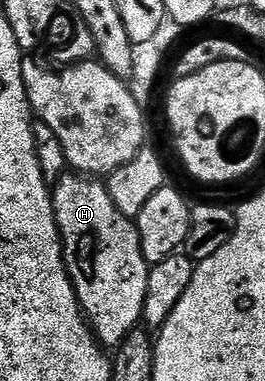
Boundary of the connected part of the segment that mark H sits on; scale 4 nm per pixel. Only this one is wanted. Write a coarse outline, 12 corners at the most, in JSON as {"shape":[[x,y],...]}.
{"shape":[[106,185],[53,186],[63,259],[100,343],[143,317],[149,264]]}

